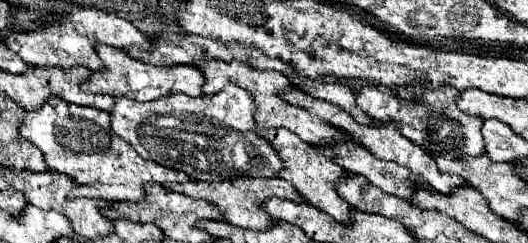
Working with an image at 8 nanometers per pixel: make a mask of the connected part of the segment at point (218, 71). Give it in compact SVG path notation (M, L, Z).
M212 60L212 62L198 62L198 68L204 72L206 76L206 84L204 84L204 92L206 94L216 94L220 92L224 86L228 84L234 84L234 86L240 86L244 90L248 90L252 96L254 96L254 102L256 102L256 122L262 130L272 130L272 128L288 128L292 130L294 134L298 134L304 142L312 144L312 146L330 146L330 144L340 144L346 140L348 132L346 130L340 130L332 124L326 124L322 120L314 120L304 108L298 108L298 106L292 106L288 102L284 102L280 98L280 94L284 90L290 90L294 88L294 84L288 80L288 76L284 76L282 72L274 72L274 70L258 70L246 62L238 62L238 60L232 60L232 62L220 62L220 60Z

